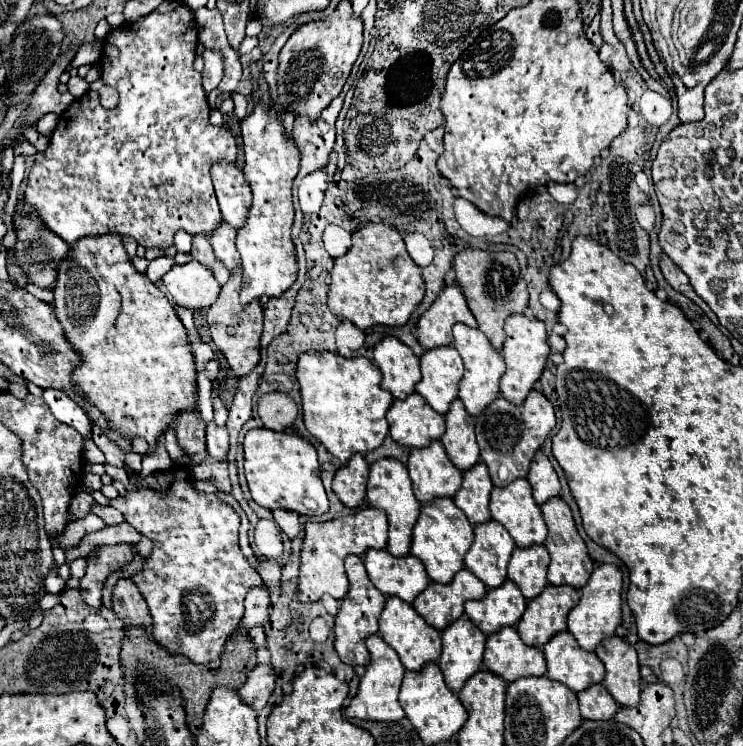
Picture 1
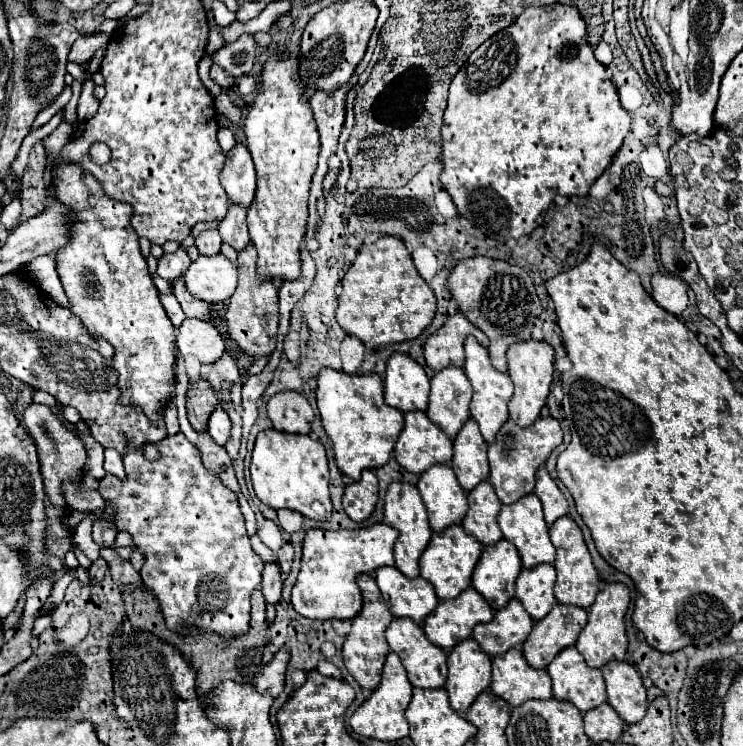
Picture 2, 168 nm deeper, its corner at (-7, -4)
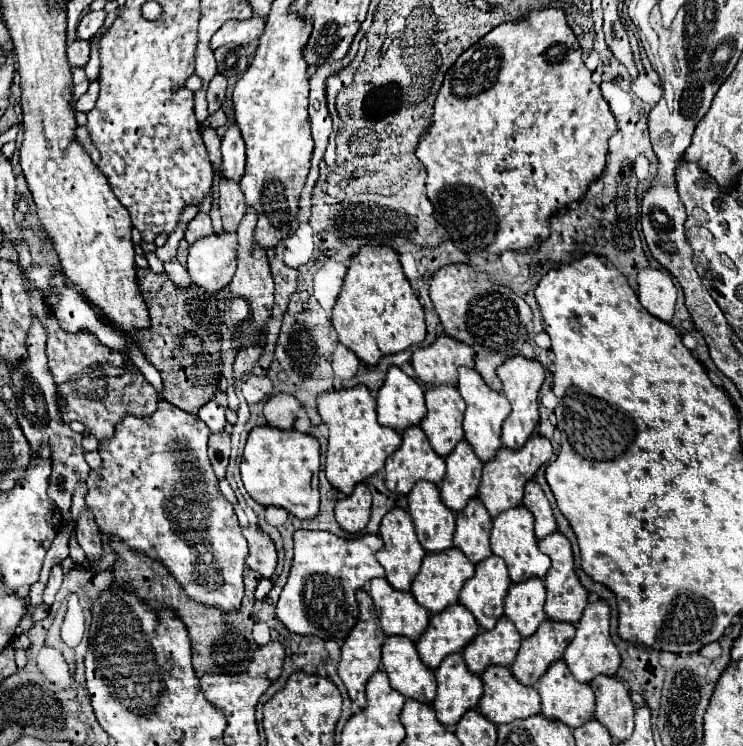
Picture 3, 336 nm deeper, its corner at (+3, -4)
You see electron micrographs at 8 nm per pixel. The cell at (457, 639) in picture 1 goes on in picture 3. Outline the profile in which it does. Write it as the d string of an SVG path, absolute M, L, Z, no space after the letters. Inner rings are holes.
M455 653L443 659L437 677L437 697L433 701L437 721L451 729L469 709L477 709L479 699L483 695L483 683L479 675L469 673L465 667L463 655Z

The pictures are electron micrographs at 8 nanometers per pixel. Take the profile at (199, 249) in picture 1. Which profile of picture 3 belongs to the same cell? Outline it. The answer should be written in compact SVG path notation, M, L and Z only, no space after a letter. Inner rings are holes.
M199 213L199 215L189 223L189 227L187 227L187 231L185 231L185 239L187 239L187 243L195 243L197 239L209 235L211 231L213 231L213 225L211 225L209 213Z

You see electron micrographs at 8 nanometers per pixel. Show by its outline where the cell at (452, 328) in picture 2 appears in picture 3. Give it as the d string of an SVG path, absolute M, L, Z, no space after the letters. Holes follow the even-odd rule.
M441 335L433 345L417 349L411 357L411 365L415 369L417 379L427 385L457 385L457 369L461 365L473 367L473 351L465 343L459 343L449 335Z

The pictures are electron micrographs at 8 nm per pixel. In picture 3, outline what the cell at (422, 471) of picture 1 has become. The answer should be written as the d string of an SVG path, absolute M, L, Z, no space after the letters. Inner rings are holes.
M419 481L413 487L409 493L409 515L417 539L427 553L439 553L453 547L455 513L443 505L437 485Z

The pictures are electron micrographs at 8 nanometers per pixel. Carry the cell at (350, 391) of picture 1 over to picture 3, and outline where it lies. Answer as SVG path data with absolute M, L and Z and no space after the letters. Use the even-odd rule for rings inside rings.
M365 385L323 393L319 395L317 405L323 423L329 427L325 475L335 489L339 489L345 495L351 495L357 483L369 479L371 475L383 469L385 459L401 445L401 435L377 423L375 397Z

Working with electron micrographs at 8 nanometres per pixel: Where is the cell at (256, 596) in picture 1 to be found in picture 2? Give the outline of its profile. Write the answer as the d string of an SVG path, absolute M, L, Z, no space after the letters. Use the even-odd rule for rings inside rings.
M265 563L265 569L263 569L263 581L261 581L261 591L263 591L263 597L267 603L279 603L281 599L281 571L275 563Z

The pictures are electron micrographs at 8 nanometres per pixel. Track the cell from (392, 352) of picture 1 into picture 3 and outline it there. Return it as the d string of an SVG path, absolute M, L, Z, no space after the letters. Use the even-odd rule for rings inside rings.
M391 367L383 387L377 393L379 423L403 433L405 429L419 425L425 411L425 393L421 385L399 367Z

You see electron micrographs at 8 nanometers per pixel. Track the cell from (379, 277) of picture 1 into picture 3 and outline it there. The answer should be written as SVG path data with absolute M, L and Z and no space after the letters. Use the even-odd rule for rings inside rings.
M367 245L351 259L333 309L333 327L339 335L339 343L367 365L377 365L381 357L399 353L425 339L423 307L403 273L399 255L391 247Z

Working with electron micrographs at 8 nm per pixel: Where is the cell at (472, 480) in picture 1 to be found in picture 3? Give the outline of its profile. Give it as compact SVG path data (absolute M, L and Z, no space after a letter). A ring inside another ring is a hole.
M471 499L467 507L457 515L457 531L453 545L465 553L471 563L481 563L491 555L489 533L493 521L479 499Z

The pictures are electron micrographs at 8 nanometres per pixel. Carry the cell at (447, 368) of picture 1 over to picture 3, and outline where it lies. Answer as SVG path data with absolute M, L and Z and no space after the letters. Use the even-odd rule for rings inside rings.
M451 385L429 387L425 393L425 401L427 417L419 427L425 431L433 451L441 457L447 457L463 439L465 401Z

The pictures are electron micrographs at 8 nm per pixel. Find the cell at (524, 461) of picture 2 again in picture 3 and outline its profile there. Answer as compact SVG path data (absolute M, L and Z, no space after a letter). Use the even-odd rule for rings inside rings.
M533 435L523 449L519 451L511 451L501 447L497 457L489 463L485 463L483 467L483 479L481 479L481 487L479 487L479 501L485 505L485 509L489 511L489 515L495 519L499 513L511 509L511 507L519 507L523 501L523 489L525 483L531 481L537 473L537 469L547 463L553 457L553 447L549 443L549 439L541 437L541 435Z

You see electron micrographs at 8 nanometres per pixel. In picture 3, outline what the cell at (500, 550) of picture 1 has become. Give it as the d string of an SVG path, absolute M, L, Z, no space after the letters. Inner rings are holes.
M491 555L489 559L475 565L475 575L465 583L459 603L467 607L475 621L485 629L493 629L503 615L503 599L511 579L507 575L507 565L501 557Z

